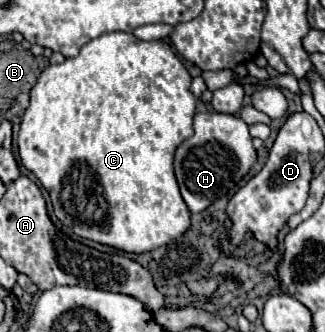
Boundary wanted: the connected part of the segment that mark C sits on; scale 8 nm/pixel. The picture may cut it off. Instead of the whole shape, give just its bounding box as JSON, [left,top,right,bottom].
[17,32,197,252]

